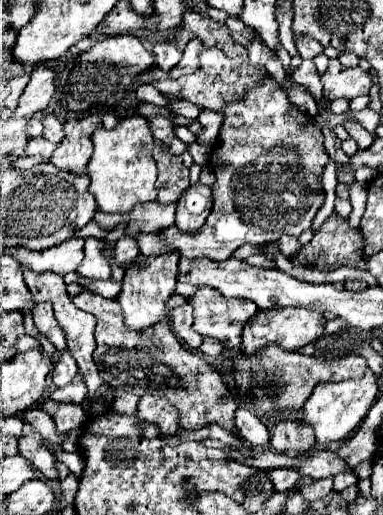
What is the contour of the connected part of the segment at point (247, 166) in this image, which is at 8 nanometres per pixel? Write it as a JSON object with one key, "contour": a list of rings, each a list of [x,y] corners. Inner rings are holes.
{"contour":[[[217,47],[203,49],[199,57],[201,69],[193,75],[163,79],[153,85],[165,95],[177,95],[203,109],[225,113],[221,141],[215,145],[209,163],[217,177],[212,187],[211,217],[195,233],[185,233],[177,225],[161,233],[141,233],[137,237],[139,251],[143,255],[181,251],[181,255],[189,259],[207,257],[211,261],[223,261],[243,243],[267,245],[279,241],[283,235],[299,237],[311,227],[315,213],[325,201],[321,179],[329,157],[323,147],[321,129],[315,125],[313,117],[299,111],[287,99],[287,93],[275,85],[265,69],[255,69],[251,65],[237,67]],[[261,77],[269,77],[269,81],[257,85]],[[229,213],[235,213],[247,225],[247,233],[243,239],[235,237],[235,241],[219,243],[215,239],[215,223]]]}

